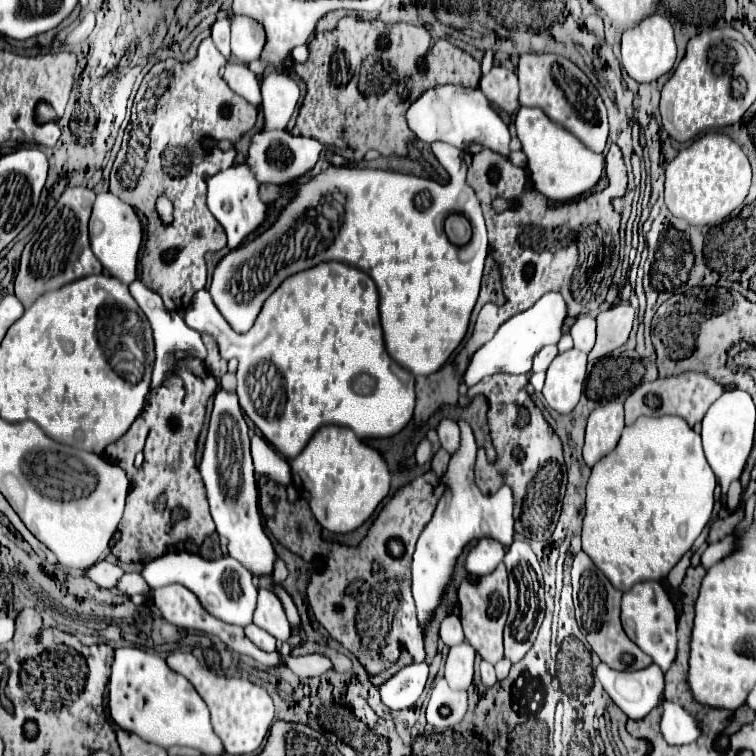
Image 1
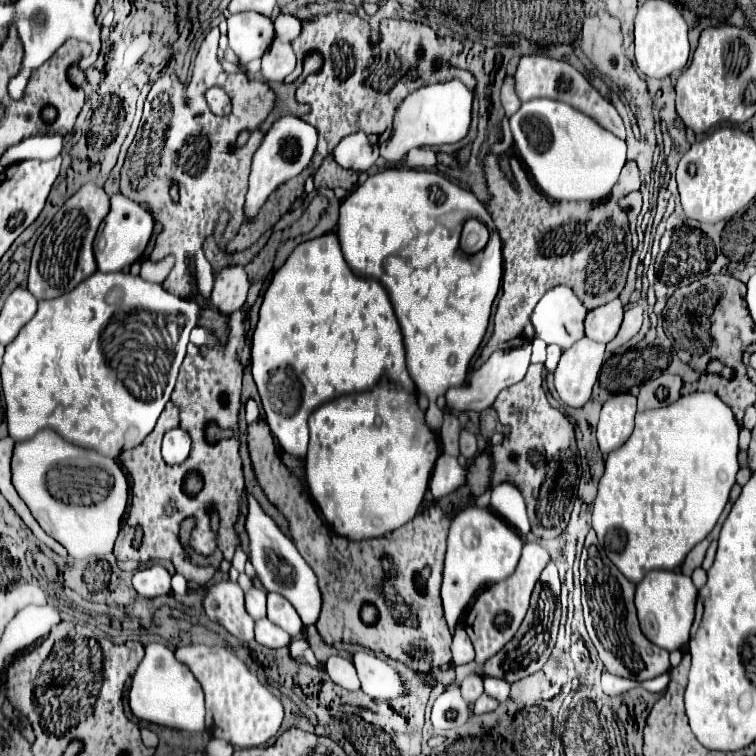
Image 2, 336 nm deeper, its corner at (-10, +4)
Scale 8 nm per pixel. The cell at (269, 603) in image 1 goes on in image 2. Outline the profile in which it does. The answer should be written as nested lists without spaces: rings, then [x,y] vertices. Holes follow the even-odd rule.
[[[276,592],[268,594],[268,620],[284,628],[290,636],[298,636],[302,632],[302,620],[296,614],[294,606]]]

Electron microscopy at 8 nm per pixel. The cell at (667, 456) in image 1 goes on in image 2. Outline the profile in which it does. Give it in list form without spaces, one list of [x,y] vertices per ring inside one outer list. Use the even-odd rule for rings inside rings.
[[[692,392],[692,394],[680,396],[670,406],[656,408],[656,410],[644,410],[644,412],[636,414],[636,428],[634,428],[630,440],[624,446],[620,446],[618,450],[610,452],[608,458],[606,458],[606,472],[600,478],[600,488],[598,488],[598,496],[596,496],[594,510],[592,510],[592,528],[598,534],[600,548],[606,552],[606,556],[612,560],[612,564],[630,582],[638,584],[646,576],[646,572],[650,572],[650,570],[678,570],[680,564],[684,562],[686,554],[698,542],[702,542],[708,536],[708,532],[716,526],[716,522],[718,522],[718,518],[720,518],[720,514],[722,514],[722,510],[724,510],[724,506],[728,502],[730,490],[736,484],[736,474],[740,470],[740,466],[738,466],[738,450],[740,450],[740,446],[738,446],[738,434],[740,434],[740,428],[738,428],[738,422],[734,418],[734,412],[714,392]]]

